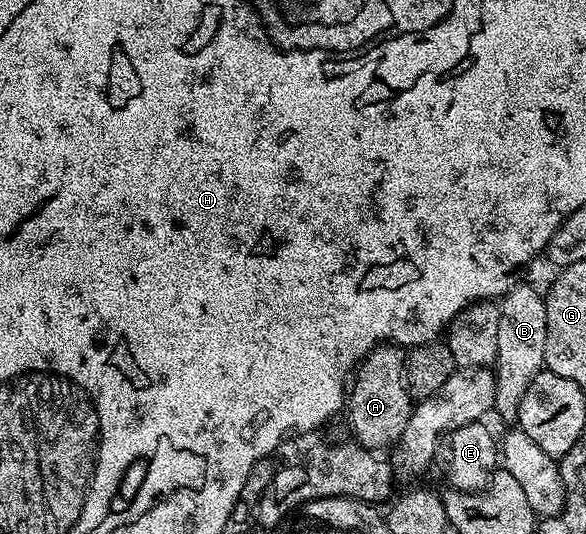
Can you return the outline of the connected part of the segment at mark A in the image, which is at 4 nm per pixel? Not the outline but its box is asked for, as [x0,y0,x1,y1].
[347,343,415,451]

